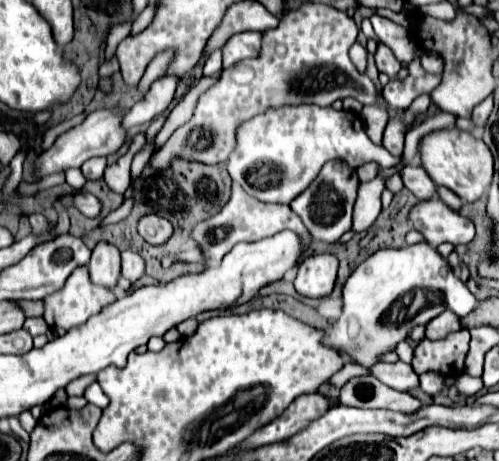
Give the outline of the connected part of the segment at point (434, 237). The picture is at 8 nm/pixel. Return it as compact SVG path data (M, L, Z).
M430 198L412 206L408 220L414 230L418 230L430 246L440 246L442 242L450 242L454 246L466 244L474 238L474 224L444 206L438 198Z

